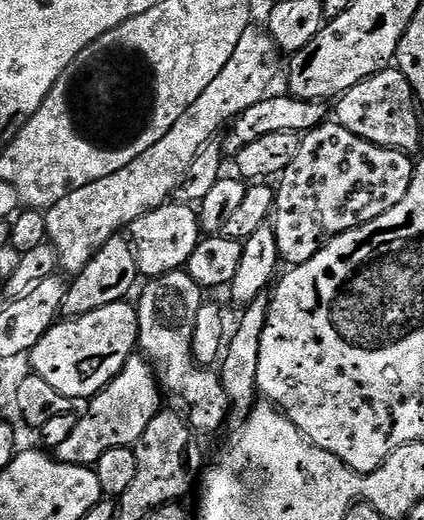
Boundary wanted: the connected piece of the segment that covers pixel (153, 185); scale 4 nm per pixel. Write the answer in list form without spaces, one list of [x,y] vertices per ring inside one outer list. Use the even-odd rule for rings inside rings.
[[[257,23],[251,24],[240,36],[225,73],[213,82],[213,89],[209,89],[209,93],[204,95],[204,100],[201,100],[201,109],[197,109],[197,117],[205,117],[205,121],[201,121],[201,129],[193,130],[193,137],[181,137],[181,133],[177,133],[177,137],[173,137],[173,141],[165,141],[165,145],[155,143],[157,149],[153,147],[153,153],[143,151],[143,155],[139,155],[139,159],[127,163],[127,167],[123,167],[123,171],[119,172],[117,177],[95,179],[95,183],[87,183],[87,187],[79,187],[67,195],[63,195],[63,199],[59,199],[59,203],[51,206],[45,213],[48,244],[52,245],[53,250],[57,253],[58,266],[62,270],[66,269],[64,272],[69,275],[81,273],[83,267],[87,267],[87,263],[91,263],[91,259],[99,251],[99,247],[103,247],[103,243],[107,243],[107,239],[118,236],[122,231],[128,230],[135,219],[166,204],[176,194],[178,185],[185,178],[181,173],[181,165],[191,167],[189,153],[193,153],[193,149],[201,149],[197,146],[197,141],[214,140],[218,136],[217,132],[221,128],[222,132],[237,116],[243,111],[247,111],[247,107],[255,107],[255,103],[270,96],[272,89],[269,88],[272,87],[273,80],[277,77],[277,64],[281,60],[283,61],[283,54],[278,49],[268,28],[261,26],[260,29]]]

